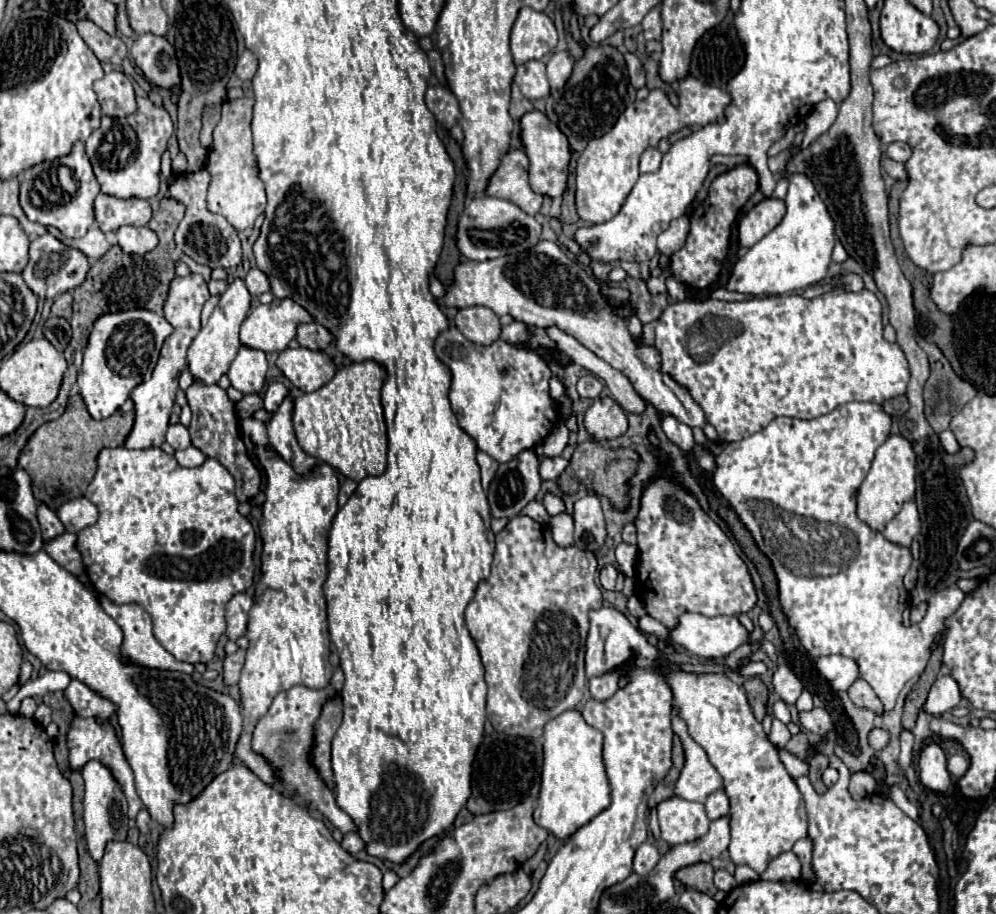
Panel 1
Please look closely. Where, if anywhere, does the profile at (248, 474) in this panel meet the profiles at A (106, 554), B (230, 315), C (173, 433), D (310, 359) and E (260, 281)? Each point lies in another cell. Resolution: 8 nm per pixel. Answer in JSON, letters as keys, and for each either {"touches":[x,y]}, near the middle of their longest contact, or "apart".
{"A":{"touches":[228,473]},"B":{"touches":[204,382]},"C":{"touches":[189,435]},"D":"apart","E":"apart"}

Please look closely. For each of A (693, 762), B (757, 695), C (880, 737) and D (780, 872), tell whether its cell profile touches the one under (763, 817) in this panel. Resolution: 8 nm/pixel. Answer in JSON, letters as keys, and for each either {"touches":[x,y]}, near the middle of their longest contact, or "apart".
{"A":{"touches":[701,747]},"B":{"touches":[750,704]},"C":"apart","D":{"touches":[773,859]}}

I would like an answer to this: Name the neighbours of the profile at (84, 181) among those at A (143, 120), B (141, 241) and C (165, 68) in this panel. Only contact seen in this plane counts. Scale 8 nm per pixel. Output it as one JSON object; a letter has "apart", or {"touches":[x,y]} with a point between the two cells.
{"A":{"touches":[92,168]},"B":"apart","C":"apart"}

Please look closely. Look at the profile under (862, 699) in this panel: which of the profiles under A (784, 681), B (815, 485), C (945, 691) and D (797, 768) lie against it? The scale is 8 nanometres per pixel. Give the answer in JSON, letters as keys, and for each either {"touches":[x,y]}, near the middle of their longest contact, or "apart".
{"A":"apart","B":{"touches":[874,692]},"C":"apart","D":"apart"}

